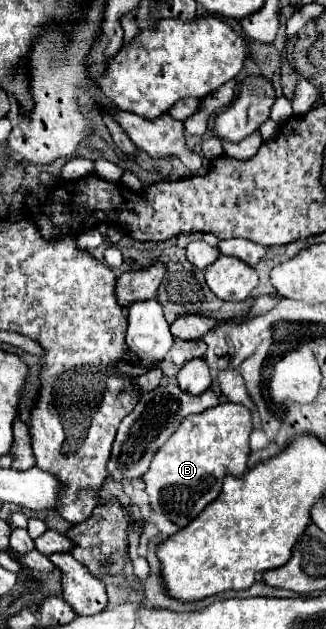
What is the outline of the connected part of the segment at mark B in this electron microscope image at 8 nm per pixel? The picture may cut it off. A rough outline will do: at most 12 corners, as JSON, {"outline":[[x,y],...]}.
{"outline":[[250,411],[190,415],[144,473],[156,513],[186,527],[242,477]]}

